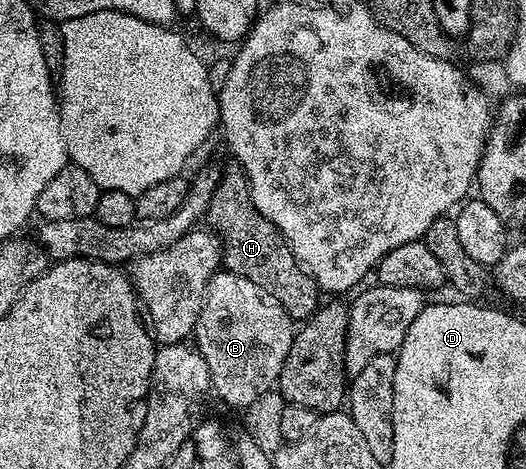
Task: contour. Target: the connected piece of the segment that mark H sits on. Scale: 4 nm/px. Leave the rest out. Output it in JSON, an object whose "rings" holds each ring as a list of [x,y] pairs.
{"rings":[[[233,169],[221,176],[212,193],[211,203],[207,207],[205,222],[209,230],[217,235],[222,242],[222,262],[225,270],[236,273],[240,277],[248,277],[252,285],[260,285],[295,321],[305,321],[318,310],[320,306],[320,288],[306,268],[295,259],[292,249],[287,245],[286,238],[256,209],[250,196],[250,181],[241,170]]]}

